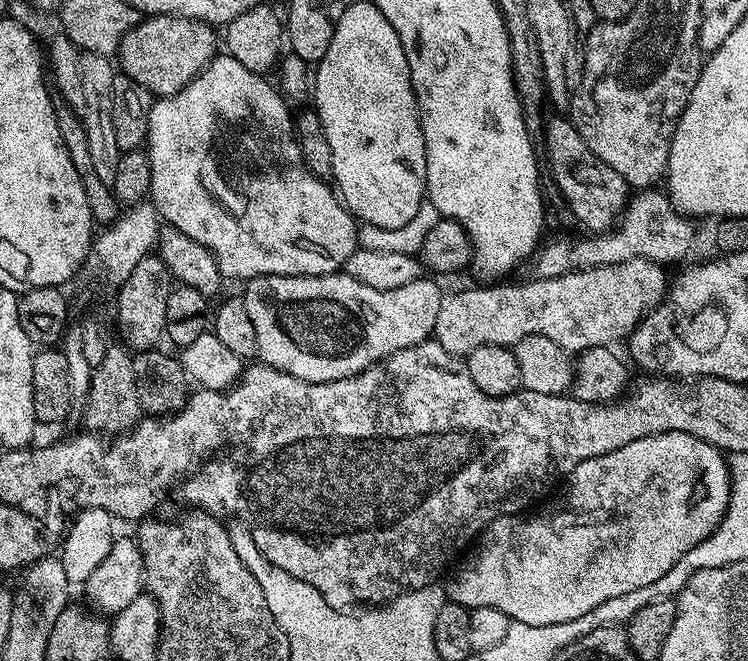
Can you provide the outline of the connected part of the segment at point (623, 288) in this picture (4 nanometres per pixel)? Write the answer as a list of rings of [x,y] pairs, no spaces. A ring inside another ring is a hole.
[[[634,258],[630,262],[618,262],[610,266],[598,266],[597,268],[581,268],[578,272],[567,272],[561,276],[555,276],[549,280],[539,278],[531,278],[525,284],[496,284],[493,288],[468,288],[465,292],[452,292],[443,297],[440,301],[440,309],[438,310],[438,318],[434,322],[434,330],[432,336],[442,346],[442,350],[446,350],[452,356],[466,358],[474,350],[478,350],[478,346],[486,346],[487,344],[503,344],[505,346],[514,346],[522,338],[527,336],[541,336],[542,338],[550,338],[550,342],[554,342],[558,346],[562,346],[562,350],[569,354],[579,354],[585,352],[588,348],[606,348],[615,345],[615,340],[623,341],[632,335],[632,332],[641,320],[658,307],[664,301],[665,295],[670,287],[670,276],[664,273],[665,269],[661,265],[654,263],[652,260],[643,260],[642,258]]]

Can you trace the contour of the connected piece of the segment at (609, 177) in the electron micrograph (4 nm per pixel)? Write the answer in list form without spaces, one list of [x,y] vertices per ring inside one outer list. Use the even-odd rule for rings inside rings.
[[[556,114],[556,117],[549,119],[547,123],[544,125],[544,146],[543,151],[545,153],[548,152],[548,164],[552,167],[552,172],[550,172],[551,179],[555,180],[556,185],[558,186],[558,190],[561,194],[564,195],[564,202],[565,205],[571,210],[573,221],[578,225],[581,224],[581,229],[587,230],[589,233],[592,234],[603,234],[613,228],[616,227],[618,221],[623,217],[625,208],[628,207],[628,202],[630,199],[630,185],[626,183],[626,181],[622,178],[622,174],[618,174],[618,170],[614,170],[610,166],[606,166],[606,162],[602,162],[602,158],[598,158],[593,154],[590,150],[590,146],[586,146],[586,138],[582,138],[582,134],[578,134],[578,130],[573,126],[571,119],[565,118],[564,120],[562,117],[563,115]]]

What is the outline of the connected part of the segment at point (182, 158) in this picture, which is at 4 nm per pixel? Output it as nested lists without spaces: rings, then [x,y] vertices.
[[[217,54],[185,88],[178,90],[178,94],[159,97],[150,110],[146,151],[150,158],[151,203],[167,223],[182,230],[182,234],[194,238],[194,242],[202,242],[202,246],[214,254],[221,277],[228,279],[229,276],[232,280],[247,282],[253,276],[331,276],[339,273],[350,254],[357,250],[358,221],[344,207],[344,201],[339,195],[304,165],[300,142],[294,131],[294,116],[291,111],[288,113],[288,108],[289,101],[281,95],[273,81],[271,84],[261,73],[246,70],[246,66],[242,66],[242,62],[233,56]]]

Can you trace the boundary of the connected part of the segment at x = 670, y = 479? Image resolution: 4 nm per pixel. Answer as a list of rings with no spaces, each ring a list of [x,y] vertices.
[[[663,432],[638,438],[634,442],[626,442],[626,446],[618,446],[618,450],[610,450],[610,454],[602,454],[582,462],[573,472],[568,473],[563,488],[564,505],[554,509],[548,517],[501,514],[494,523],[489,524],[478,537],[478,543],[475,545],[476,557],[465,555],[455,565],[456,573],[446,580],[447,599],[469,610],[494,606],[494,610],[502,610],[502,614],[506,614],[512,621],[517,620],[531,626],[570,622],[571,619],[579,618],[582,614],[590,614],[590,610],[610,602],[610,598],[618,598],[618,594],[630,594],[630,590],[638,590],[642,586],[650,586],[658,582],[658,578],[662,578],[662,574],[666,574],[666,570],[670,570],[670,566],[674,566],[678,558],[682,558],[682,554],[694,550],[694,546],[704,541],[720,525],[726,514],[732,493],[732,475],[728,472],[725,453],[710,442],[702,442],[702,438],[694,438],[694,434],[685,432]]]

